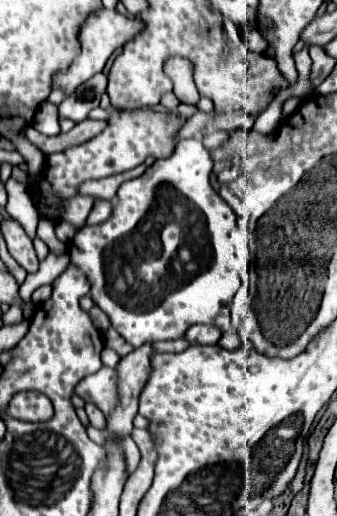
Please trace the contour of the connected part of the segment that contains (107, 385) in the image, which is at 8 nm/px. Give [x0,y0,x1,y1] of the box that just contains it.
[74,367,118,415]

